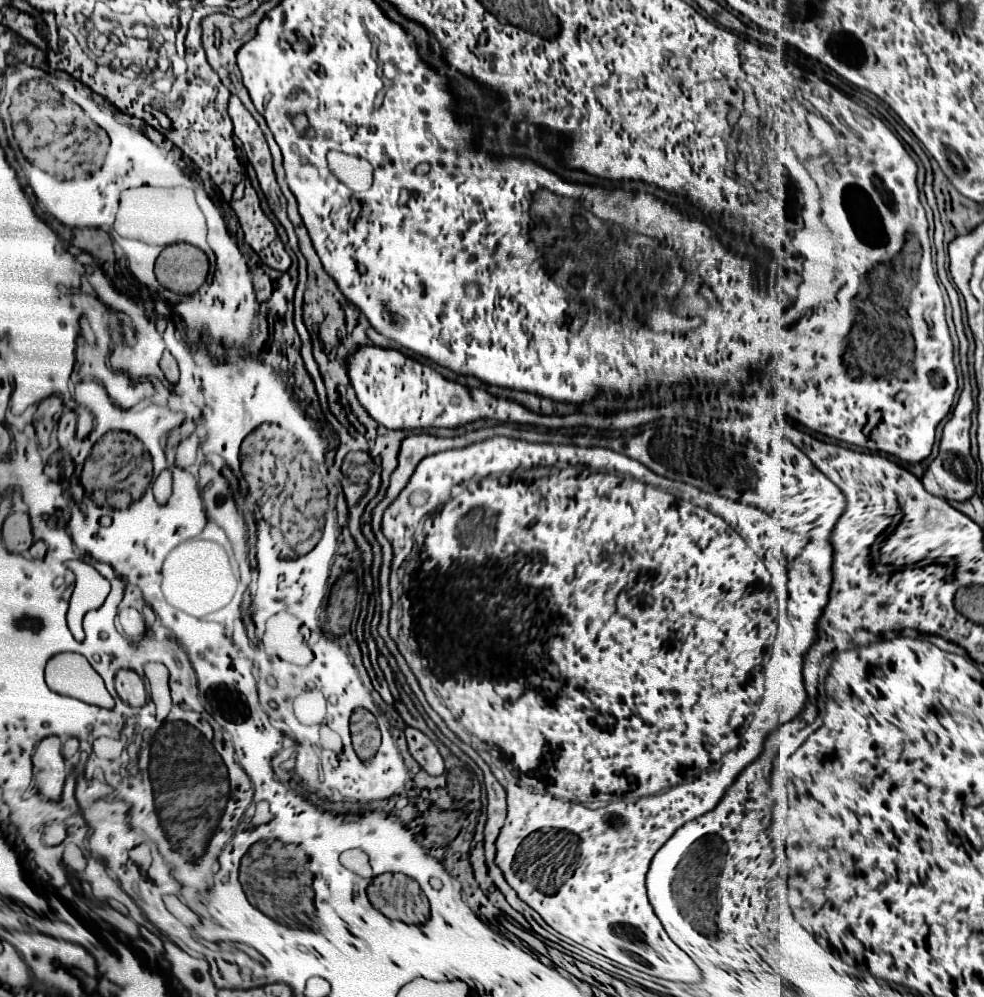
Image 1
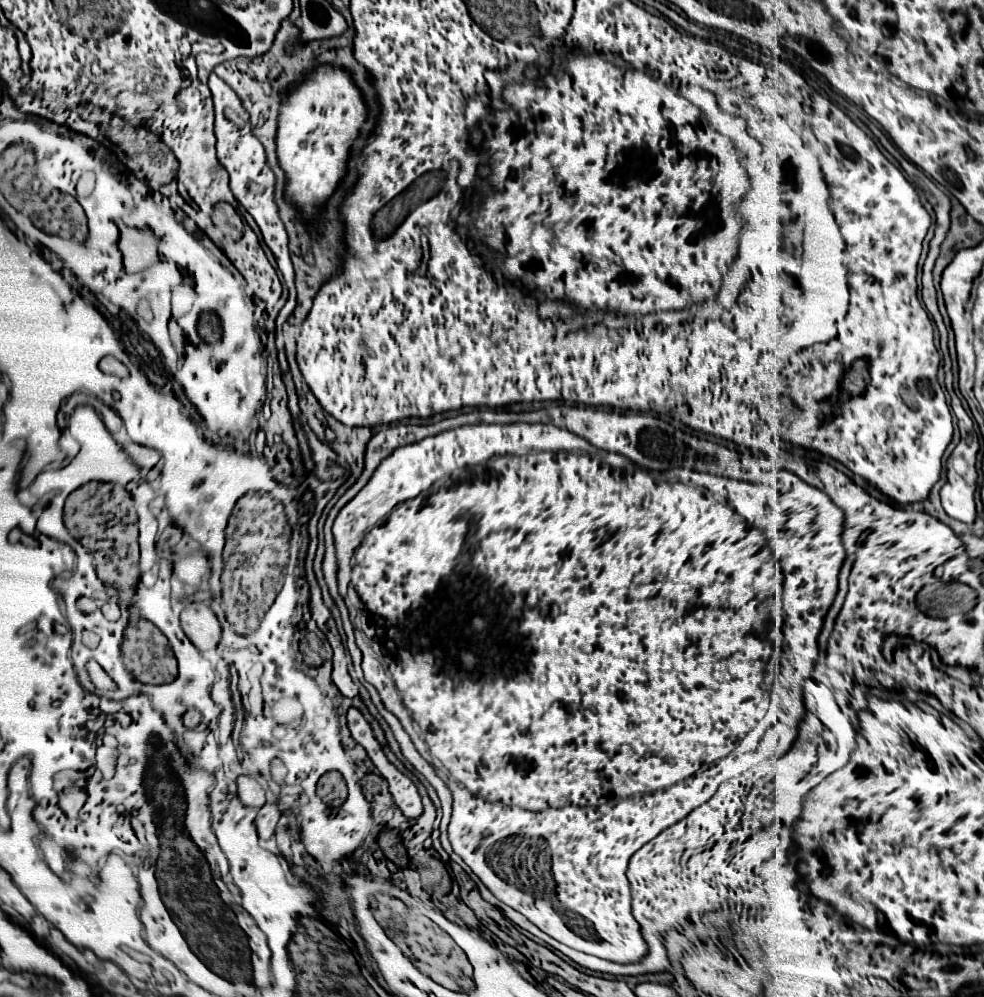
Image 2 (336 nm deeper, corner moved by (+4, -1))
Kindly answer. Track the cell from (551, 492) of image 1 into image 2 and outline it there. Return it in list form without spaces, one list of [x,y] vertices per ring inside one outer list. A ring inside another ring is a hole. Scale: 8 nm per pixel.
[[[525,422],[475,424],[475,426],[459,426],[453,430],[445,430],[437,436],[429,436],[429,438],[423,438],[421,442],[397,448],[395,454],[387,456],[375,468],[369,482],[359,490],[359,494],[353,500],[349,500],[339,510],[333,522],[331,530],[335,540],[339,594],[343,598],[347,596],[349,576],[351,576],[351,584],[367,612],[367,642],[377,642],[377,652],[379,652],[379,654],[363,654],[363,662],[361,662],[363,676],[371,686],[375,686],[385,708],[397,716],[411,740],[415,742],[419,754],[435,768],[437,776],[451,790],[453,814],[451,814],[447,832],[449,832],[449,842],[453,850],[463,858],[463,862],[481,878],[481,882],[501,902],[521,912],[537,928],[541,928],[555,940],[567,944],[569,948],[587,952],[611,962],[619,962],[619,964],[641,960],[647,954],[647,944],[643,942],[639,924],[631,914],[631,890],[625,876],[629,858],[643,844],[653,840],[659,832],[683,820],[693,808],[707,802],[715,794],[719,784],[729,780],[731,774],[735,774],[735,770],[733,772],[725,770],[723,762],[719,760],[731,754],[731,750],[739,746],[739,742],[747,736],[749,730],[755,728],[745,738],[743,748],[749,746],[749,752],[753,752],[753,758],[757,764],[763,760],[769,760],[771,754],[779,757],[787,753],[791,748],[791,742],[797,736],[797,726],[785,726],[785,722],[781,724],[781,720],[777,722],[777,710],[769,708],[771,686],[778,671],[776,662],[780,656],[781,672],[779,674],[801,674],[799,664],[803,662],[811,664],[817,660],[815,656],[817,636],[823,628],[825,614],[835,602],[837,576],[845,560],[845,548],[841,544],[843,512],[821,490],[811,488],[796,476],[796,501],[805,502],[807,506],[807,528],[803,528],[803,514],[799,516],[791,512],[791,490],[779,490],[781,502],[775,502],[777,506],[757,504],[757,490],[759,490],[759,484],[721,478],[721,476],[703,474],[695,470],[683,470],[683,468],[669,468],[663,472],[645,470],[621,454],[599,450],[589,442],[583,442],[583,438],[567,430],[559,430],[557,426],[551,426],[551,424],[525,424]],[[457,468],[463,468],[463,470],[457,470]],[[445,474],[447,478],[443,478]],[[433,482],[435,486],[431,486]],[[425,490],[427,494],[419,494]],[[417,494],[419,498],[413,498]],[[565,500],[567,500],[567,506],[565,506]],[[397,504],[399,508],[395,508]],[[749,504],[757,504],[757,514],[749,516],[753,526],[737,512],[737,508],[747,508]],[[597,508],[601,510],[599,516],[597,516]],[[385,516],[387,520],[381,522]],[[375,522],[381,522],[381,524],[375,526]],[[363,534],[367,534],[365,540],[363,540]],[[767,542],[771,548],[767,546]],[[355,546],[359,548],[355,550]],[[467,546],[471,546],[471,550],[467,550]],[[353,552],[355,552],[353,556],[355,564],[351,572]],[[461,552],[463,556],[467,556],[469,552],[469,562],[463,560]],[[773,554],[775,558],[783,558],[779,560],[783,566],[783,572],[779,562],[773,558]],[[456,566],[463,566],[461,580],[459,580],[459,574],[452,574]],[[439,584],[441,588],[435,594],[435,588]],[[411,600],[415,600],[413,606],[411,606]],[[783,608],[785,608],[785,628],[783,628]],[[399,626],[403,626],[403,630],[399,630]],[[783,632],[785,632],[785,644],[781,646]],[[795,644],[797,644],[797,650],[795,650]],[[491,654],[493,654],[493,674],[491,674]],[[763,654],[767,654],[767,658],[763,658]],[[379,660],[383,660],[383,664]],[[429,688],[433,688],[433,692]],[[513,714],[515,714],[515,720],[513,720]],[[413,722],[417,724],[421,736],[415,732]],[[775,722],[781,735],[777,736],[775,732]],[[781,728],[787,728],[787,730],[781,730]],[[449,770],[459,782],[451,778]],[[513,770],[517,770],[517,774]],[[569,804],[577,804],[577,806],[569,806]],[[519,806],[523,806],[525,810]],[[483,838],[487,838],[487,842],[483,848],[479,848]],[[527,838],[529,840],[539,838],[545,844],[527,844]],[[561,910],[569,910],[575,914],[561,914]]]

